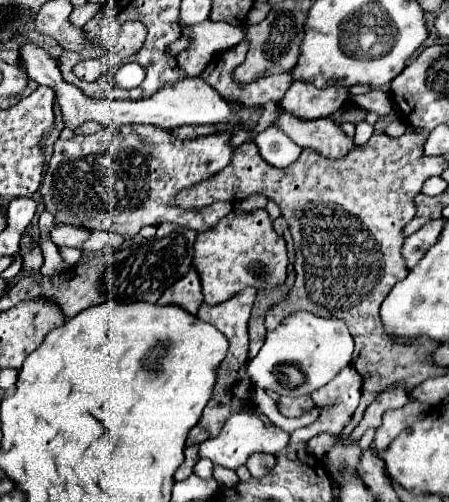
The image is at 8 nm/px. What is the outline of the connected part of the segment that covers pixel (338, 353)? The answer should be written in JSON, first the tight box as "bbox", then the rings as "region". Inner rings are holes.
{"bbox":[248,312,354,396],"region":[[[296,312],[288,316],[284,324],[280,324],[276,330],[270,330],[266,336],[268,338],[258,356],[248,362],[248,374],[252,374],[252,380],[256,380],[256,388],[274,390],[280,396],[304,396],[326,386],[334,376],[340,374],[342,368],[350,366],[354,352],[354,338],[350,336],[342,320],[320,318],[310,312]],[[284,364],[298,366],[306,374],[306,382],[296,388],[286,388],[284,384],[280,384],[276,372]]]}

